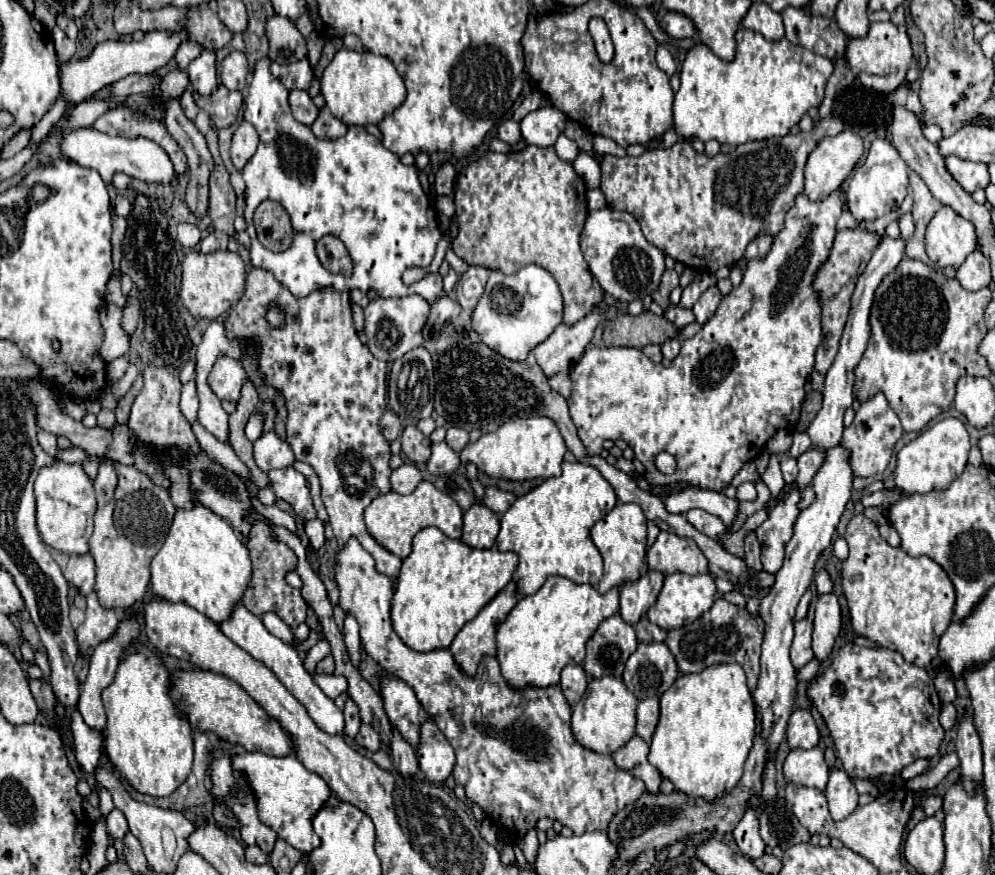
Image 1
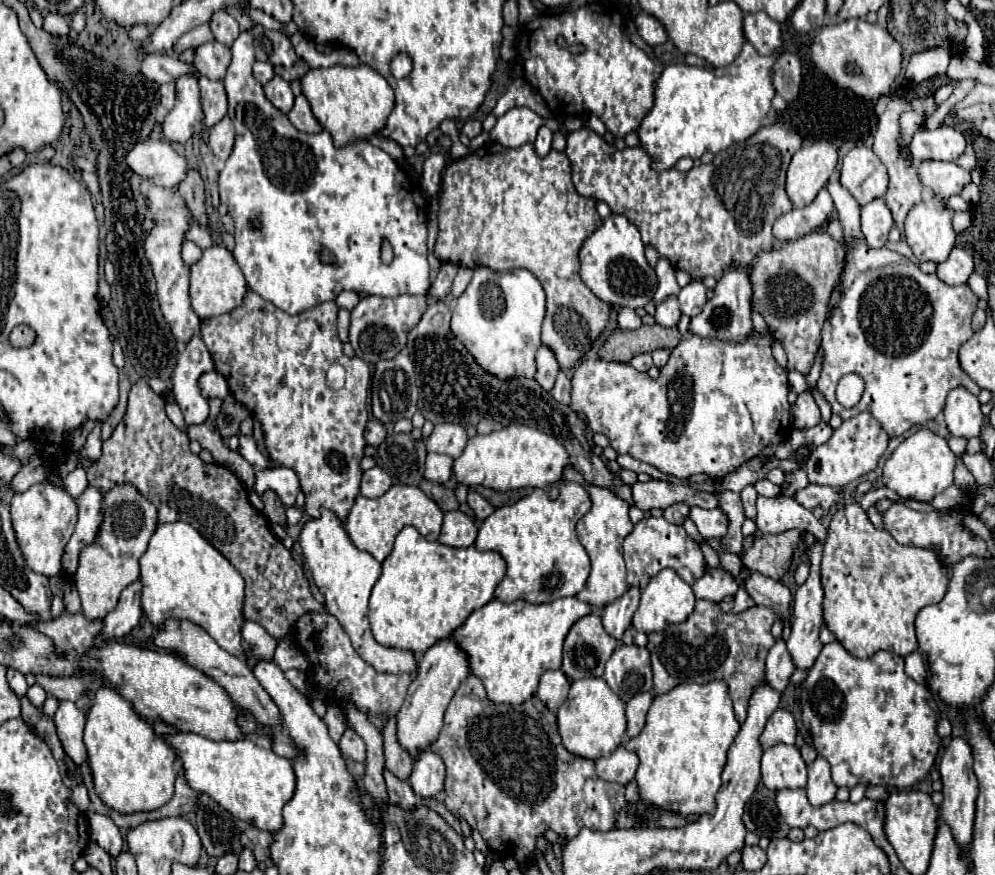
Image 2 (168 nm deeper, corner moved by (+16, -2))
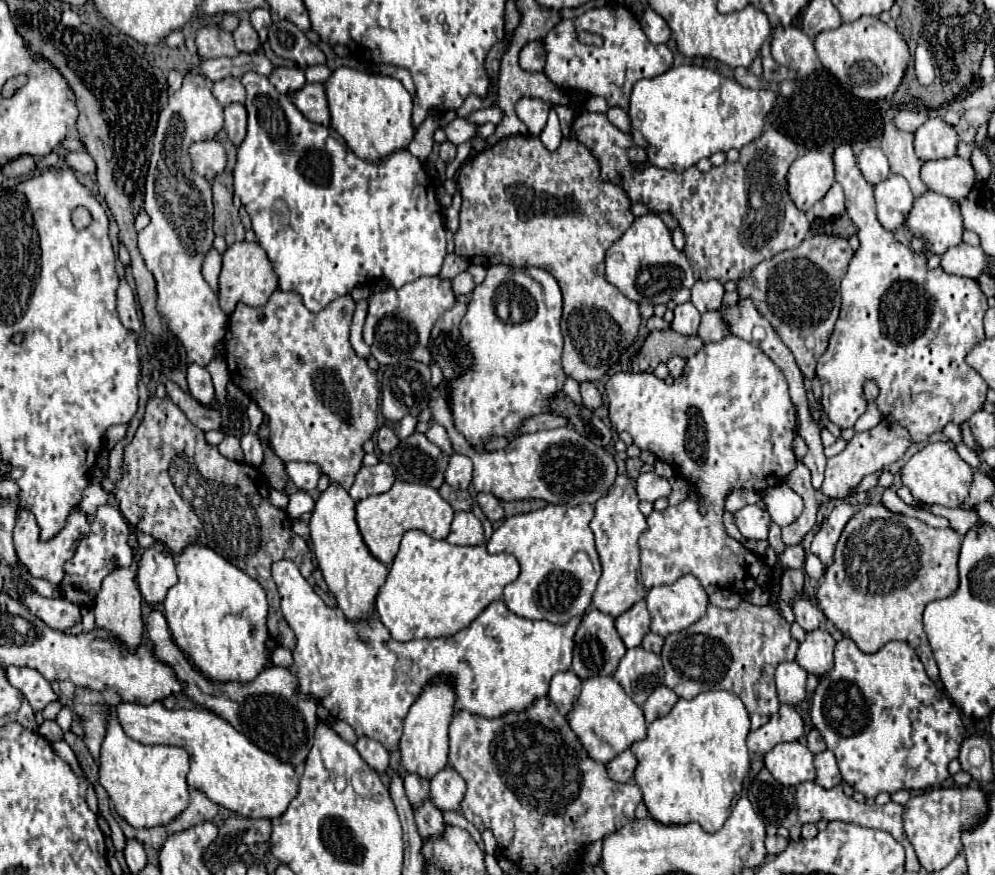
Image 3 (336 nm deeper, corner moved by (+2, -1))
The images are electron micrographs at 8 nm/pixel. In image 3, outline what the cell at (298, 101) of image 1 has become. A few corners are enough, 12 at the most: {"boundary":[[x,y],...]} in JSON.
{"boundary":[[276,67],[270,83],[280,93],[296,93],[306,85],[304,71]]}

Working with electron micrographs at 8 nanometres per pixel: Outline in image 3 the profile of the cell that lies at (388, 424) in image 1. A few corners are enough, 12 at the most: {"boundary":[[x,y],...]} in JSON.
{"boundary":[[382,425],[378,429],[378,447],[390,453],[398,445],[394,429]]}

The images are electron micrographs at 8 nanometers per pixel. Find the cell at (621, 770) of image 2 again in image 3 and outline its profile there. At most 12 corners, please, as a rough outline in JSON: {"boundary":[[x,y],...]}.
{"boundary":[[628,749],[614,757],[606,769],[612,781],[634,779],[638,759]]}

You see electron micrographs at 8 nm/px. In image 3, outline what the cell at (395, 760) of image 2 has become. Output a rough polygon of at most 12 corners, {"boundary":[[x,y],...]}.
{"boundary":[[416,773],[404,777],[412,807],[430,797],[428,779]]}

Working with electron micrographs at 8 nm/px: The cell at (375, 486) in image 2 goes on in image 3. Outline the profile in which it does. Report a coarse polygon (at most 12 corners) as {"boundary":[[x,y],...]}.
{"boundary":[[388,463],[362,467],[350,489],[358,501],[386,493],[396,475]]}

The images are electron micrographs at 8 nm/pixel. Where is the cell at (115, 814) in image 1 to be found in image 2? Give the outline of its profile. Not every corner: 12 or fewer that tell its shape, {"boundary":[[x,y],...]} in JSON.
{"boundary":[[88,812],[90,838],[112,858],[124,838],[108,816]]}

